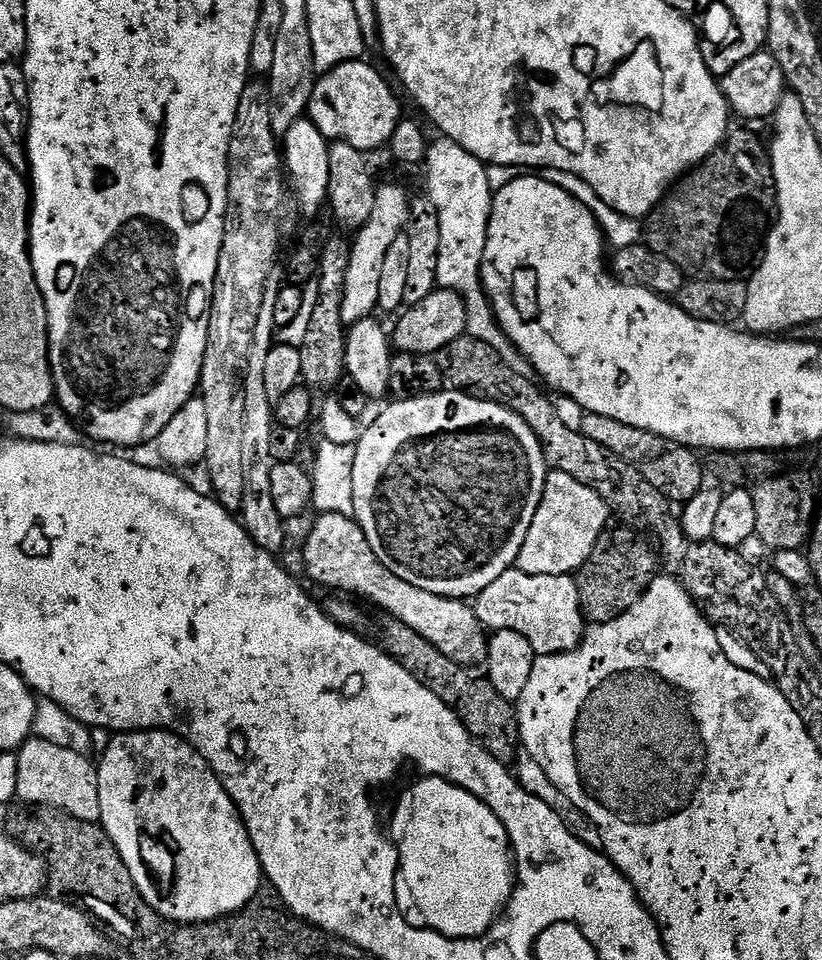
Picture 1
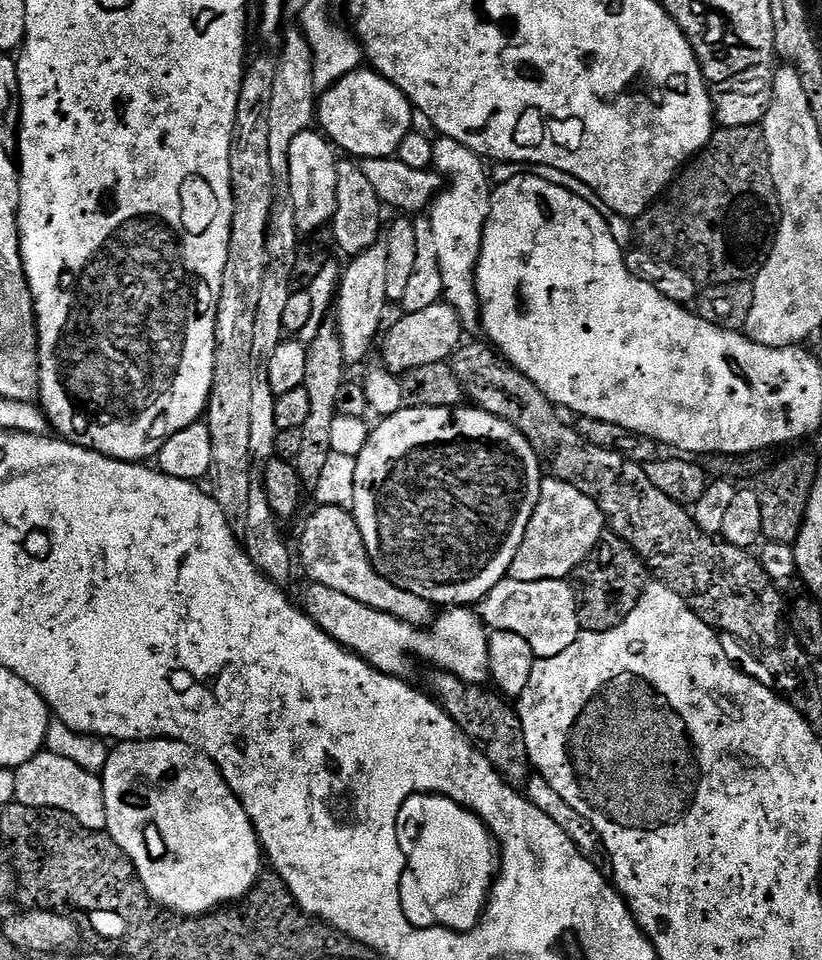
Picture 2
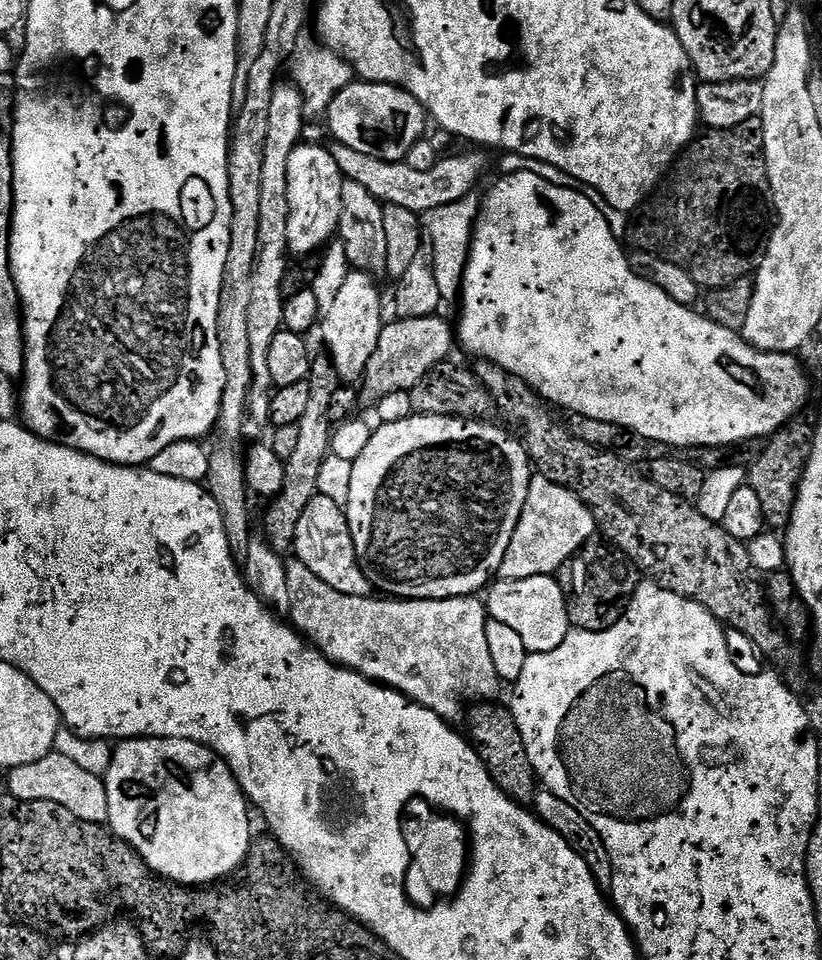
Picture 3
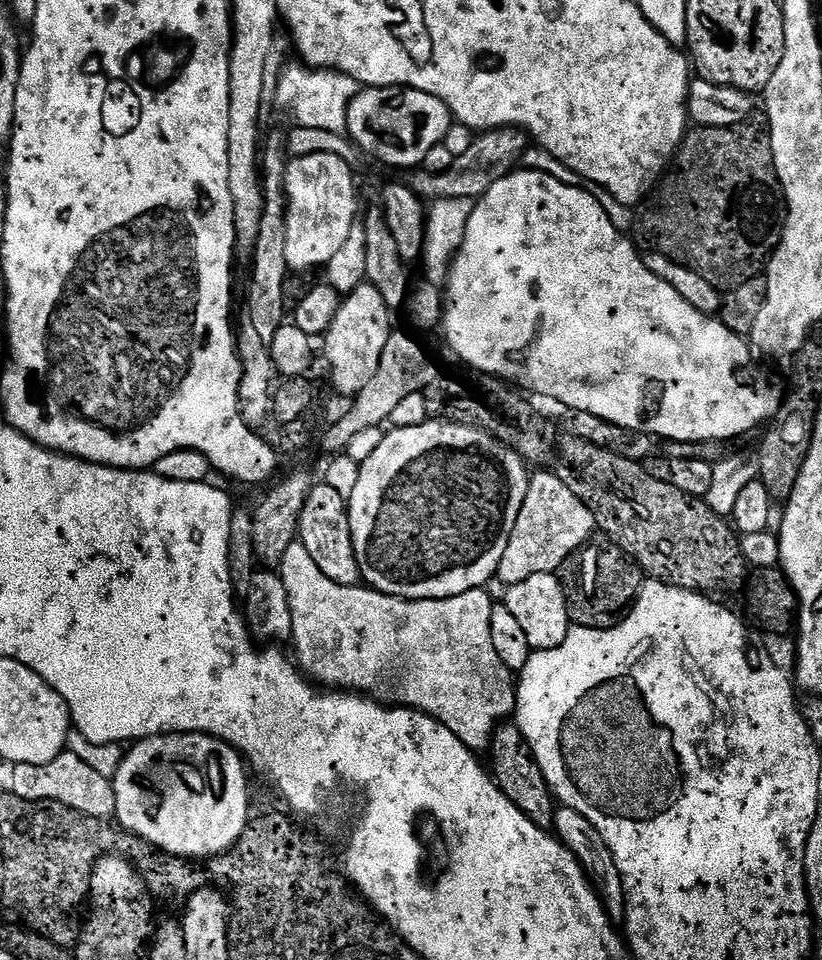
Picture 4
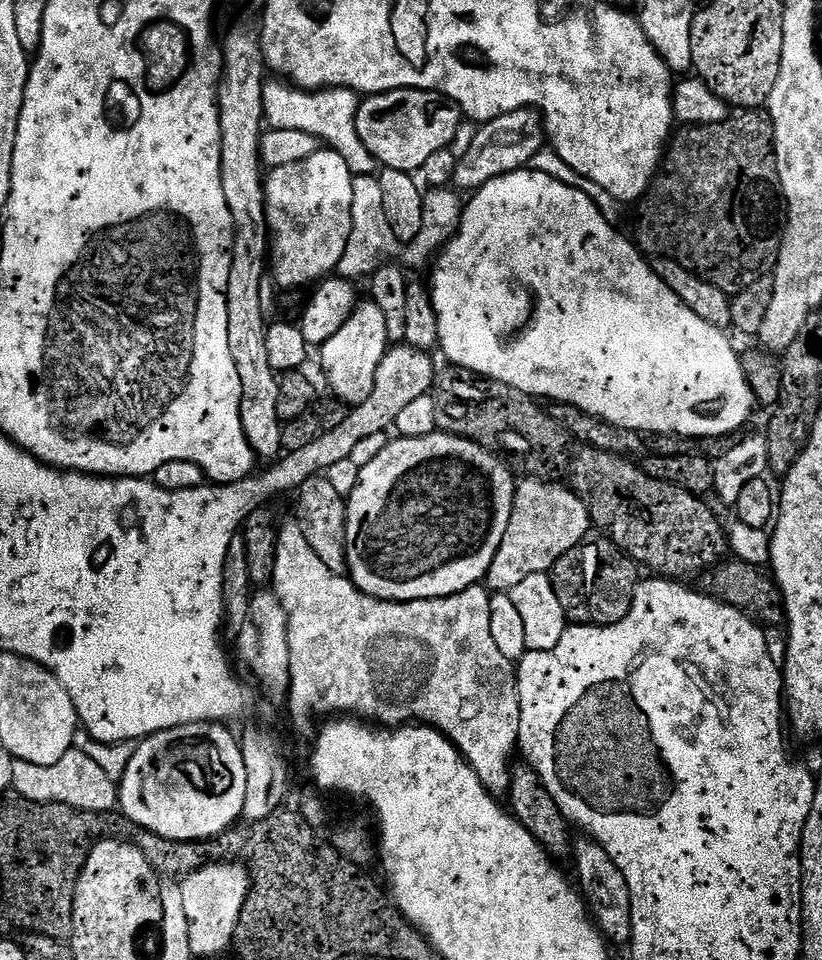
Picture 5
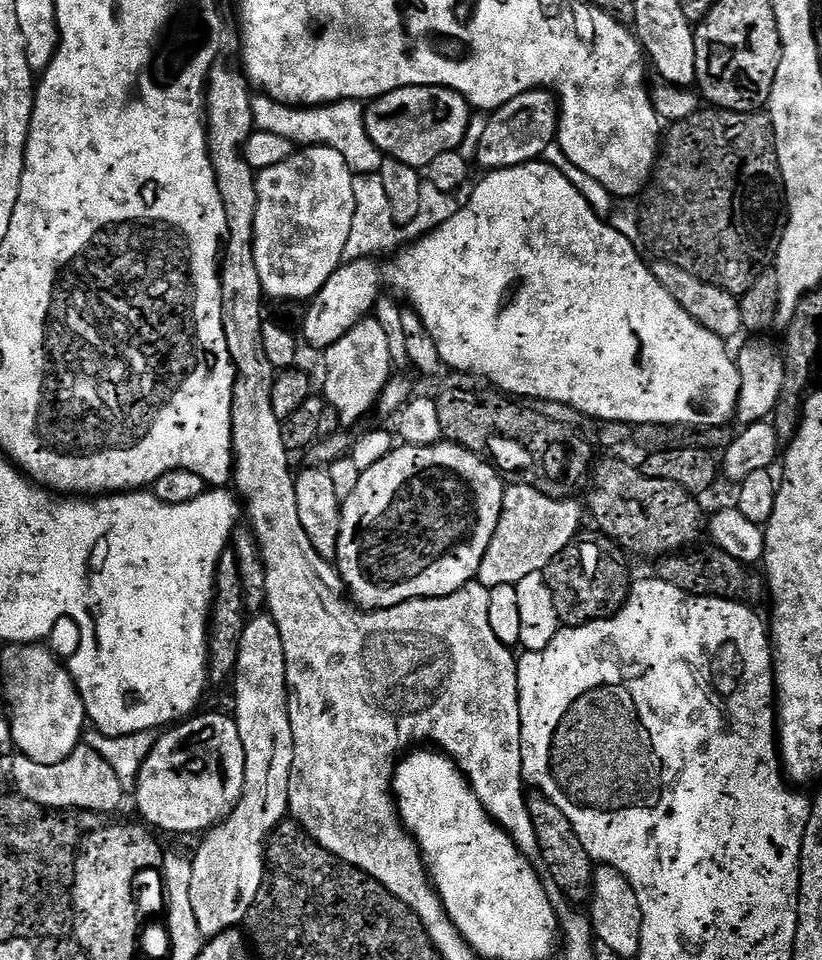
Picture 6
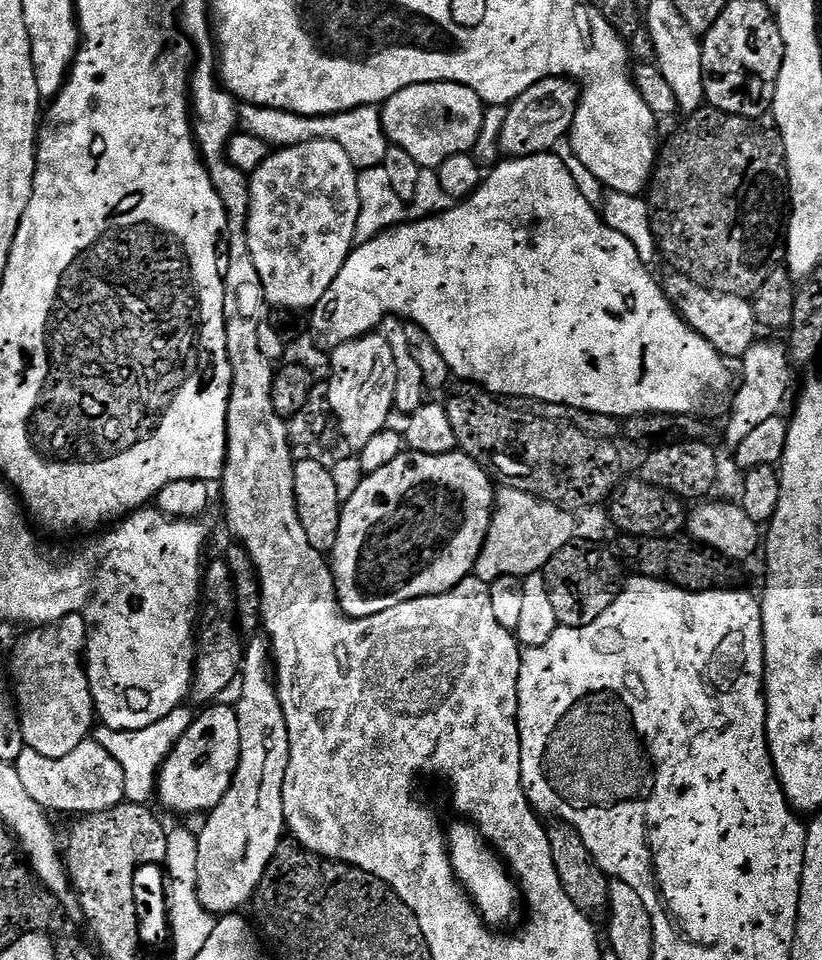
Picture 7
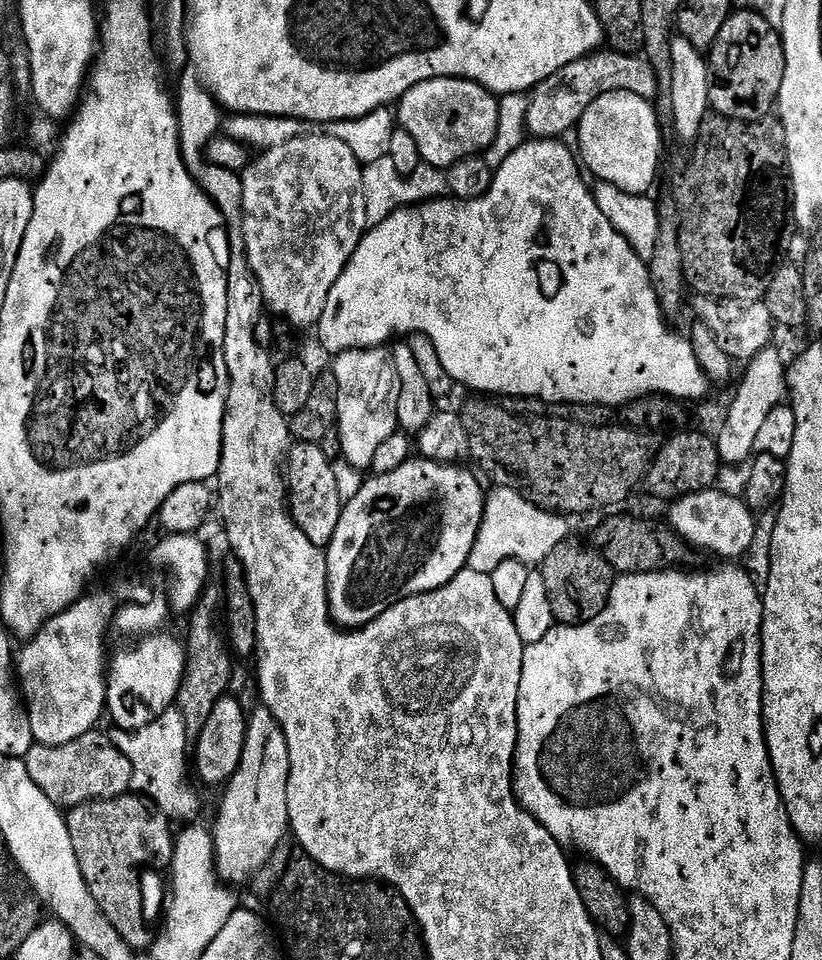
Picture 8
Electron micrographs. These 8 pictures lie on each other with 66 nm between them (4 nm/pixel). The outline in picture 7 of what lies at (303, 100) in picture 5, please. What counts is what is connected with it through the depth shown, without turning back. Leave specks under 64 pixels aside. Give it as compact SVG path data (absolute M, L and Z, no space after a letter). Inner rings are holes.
M248 106L242 112L242 128L243 131L267 141L270 146L280 148L305 144L311 140L338 142L338 146L342 146L342 150L350 154L350 162L360 170L381 167L390 147L388 135L384 133L380 121L380 108L376 106L355 108L353 112L339 112L336 116L299 116L273 108Z

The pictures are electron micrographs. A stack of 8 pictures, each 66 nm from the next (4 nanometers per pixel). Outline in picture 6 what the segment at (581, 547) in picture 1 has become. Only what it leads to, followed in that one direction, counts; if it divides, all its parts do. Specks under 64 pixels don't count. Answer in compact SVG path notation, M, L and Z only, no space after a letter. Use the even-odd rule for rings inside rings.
M509 483L504 490L502 514L498 530L490 538L490 550L482 558L476 580L489 590L522 582L535 572L544 572L548 563L566 546L577 539L580 528L580 508L572 498L547 496L525 484Z

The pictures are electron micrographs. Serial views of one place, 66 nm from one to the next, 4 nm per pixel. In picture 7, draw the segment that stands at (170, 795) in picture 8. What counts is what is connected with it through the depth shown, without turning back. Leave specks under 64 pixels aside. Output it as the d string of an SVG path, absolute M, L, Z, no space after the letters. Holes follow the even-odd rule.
M181 706L166 714L154 726L146 726L142 730L133 732L119 732L110 730L103 726L97 727L94 738L110 754L114 754L114 762L122 766L122 774L126 778L126 790L124 791L125 801L129 804L148 804L157 795L158 777L160 767L166 762L166 758L174 750L174 746L186 734L186 730L192 725L194 712L191 707ZM189 708L189 709L188 709Z

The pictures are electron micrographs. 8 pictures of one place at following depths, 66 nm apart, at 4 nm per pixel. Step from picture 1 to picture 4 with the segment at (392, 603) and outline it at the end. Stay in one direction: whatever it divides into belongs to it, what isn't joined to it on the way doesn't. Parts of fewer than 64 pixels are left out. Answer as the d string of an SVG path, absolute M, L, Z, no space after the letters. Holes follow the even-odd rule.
M327 482L313 483L310 498L306 498L306 506L302 506L302 518L298 533L299 543L306 546L310 558L318 565L318 570L330 578L330 582L338 582L342 586L359 585L362 577L360 567L354 554L354 542L350 534L350 518L348 517L348 501L334 486Z

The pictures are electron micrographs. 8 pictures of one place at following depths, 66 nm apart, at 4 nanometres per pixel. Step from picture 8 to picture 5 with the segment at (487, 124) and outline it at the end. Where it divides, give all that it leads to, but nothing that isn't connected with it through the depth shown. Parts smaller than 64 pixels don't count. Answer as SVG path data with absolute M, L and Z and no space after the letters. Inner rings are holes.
M395 88L361 99L356 115L358 138L370 150L377 165L413 174L423 169L430 154L449 147L462 121L459 104L441 92L424 92L420 88Z

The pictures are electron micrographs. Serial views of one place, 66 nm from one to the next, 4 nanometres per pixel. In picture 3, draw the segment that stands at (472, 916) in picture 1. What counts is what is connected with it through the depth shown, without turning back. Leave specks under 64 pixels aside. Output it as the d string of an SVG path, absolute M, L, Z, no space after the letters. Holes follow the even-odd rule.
M419 798L405 806L402 823L408 853L412 856L406 881L409 900L417 906L432 906L437 903L436 896L455 897L465 883L470 863L470 837L465 825Z

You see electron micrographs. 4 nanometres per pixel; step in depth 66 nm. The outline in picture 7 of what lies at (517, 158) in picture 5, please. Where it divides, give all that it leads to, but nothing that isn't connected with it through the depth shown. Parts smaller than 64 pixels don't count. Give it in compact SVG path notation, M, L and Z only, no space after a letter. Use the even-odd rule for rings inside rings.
M548 76L539 80L511 104L507 105L501 128L500 151L505 157L536 156L539 152L552 152L564 135L573 131L576 109L580 107L582 88L575 79Z

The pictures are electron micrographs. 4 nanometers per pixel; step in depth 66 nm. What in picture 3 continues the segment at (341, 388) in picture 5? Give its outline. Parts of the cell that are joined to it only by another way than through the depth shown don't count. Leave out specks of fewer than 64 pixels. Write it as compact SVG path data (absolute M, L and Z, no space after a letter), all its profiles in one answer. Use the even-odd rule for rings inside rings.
M349 271L342 290L338 290L338 298L334 298L334 306L322 316L327 355L344 382L356 382L363 377L366 366L378 350L378 338L386 323L386 315L380 309L380 292L371 279L375 280L367 271Z

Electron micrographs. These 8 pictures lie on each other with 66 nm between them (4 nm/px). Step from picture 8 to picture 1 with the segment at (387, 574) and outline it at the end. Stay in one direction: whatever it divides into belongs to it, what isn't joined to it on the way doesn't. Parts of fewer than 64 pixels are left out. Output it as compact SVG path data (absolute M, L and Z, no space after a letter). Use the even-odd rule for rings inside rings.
M441 390L431 396L414 396L411 400L392 402L368 429L363 429L354 447L354 519L362 526L370 542L370 550L378 554L378 562L382 562L390 574L402 578L402 582L410 582L410 586L418 586L418 590L430 590L430 594L464 600L479 596L482 590L502 578L502 574L506 574L515 565L522 550L522 542L526 542L526 534L530 534L530 522L534 522L534 514L542 502L544 483L550 471L534 430L530 430L530 426L526 426L520 416L500 404L479 400L477 396L470 396L466 392Z

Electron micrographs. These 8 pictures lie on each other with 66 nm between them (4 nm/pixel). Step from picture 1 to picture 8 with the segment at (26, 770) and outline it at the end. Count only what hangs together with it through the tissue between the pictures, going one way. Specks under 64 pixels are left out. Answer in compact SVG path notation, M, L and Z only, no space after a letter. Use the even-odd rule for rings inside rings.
M93 730L66 742L66 746L46 746L35 743L23 759L30 778L38 785L38 790L50 798L50 802L59 804L61 809L71 810L78 804L91 800L105 800L123 796L132 787L132 767L130 758L114 746L111 735Z

